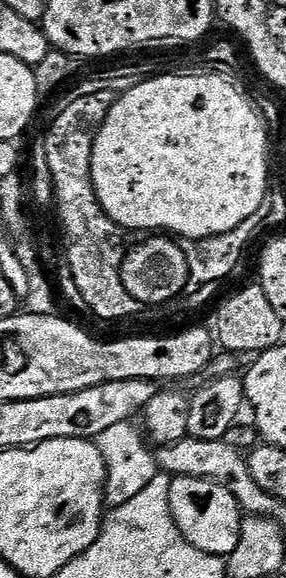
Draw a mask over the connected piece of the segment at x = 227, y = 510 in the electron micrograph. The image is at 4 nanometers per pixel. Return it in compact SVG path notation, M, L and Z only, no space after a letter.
M176 476L169 486L169 506L173 518L177 522L177 530L197 550L210 556L231 556L237 550L237 538L241 534L241 522L245 515L239 507L237 498L212 480Z

